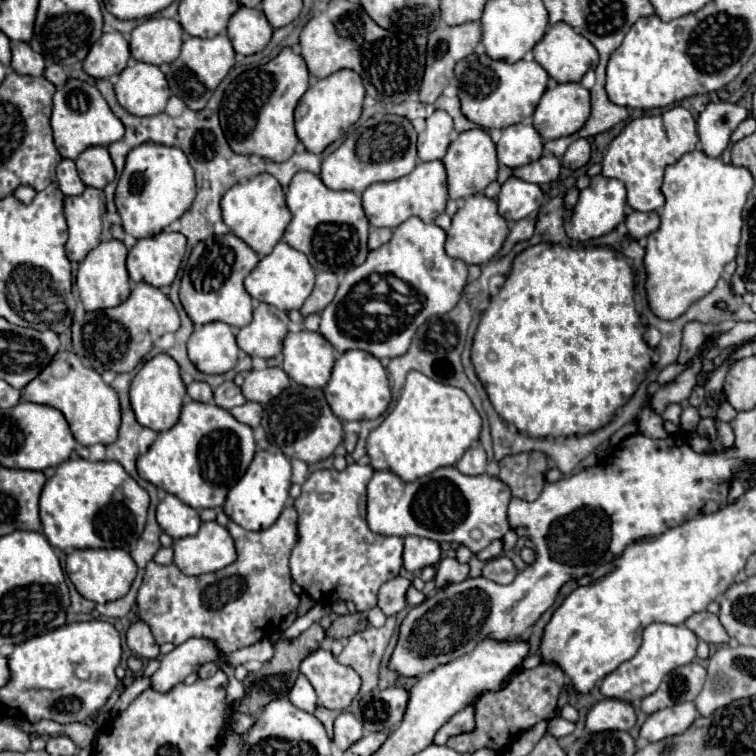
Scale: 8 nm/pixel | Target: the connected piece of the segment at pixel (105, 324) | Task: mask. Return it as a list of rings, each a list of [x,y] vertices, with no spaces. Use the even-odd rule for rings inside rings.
[[[139,282],[123,304],[109,310],[87,312],[81,320],[73,322],[73,352],[81,360],[87,360],[97,372],[131,372],[151,350],[155,338],[161,338],[165,332],[177,332],[179,326],[181,322],[173,302],[159,288]]]

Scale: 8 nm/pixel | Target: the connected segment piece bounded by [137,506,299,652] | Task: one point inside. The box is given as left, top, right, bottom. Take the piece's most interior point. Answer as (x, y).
(235, 607)

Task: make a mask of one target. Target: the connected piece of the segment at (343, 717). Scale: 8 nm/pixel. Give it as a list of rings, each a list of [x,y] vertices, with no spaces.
[[[341,712],[335,718],[335,736],[333,736],[333,742],[339,748],[347,750],[361,736],[363,736],[363,726],[361,726],[361,722],[351,712]]]

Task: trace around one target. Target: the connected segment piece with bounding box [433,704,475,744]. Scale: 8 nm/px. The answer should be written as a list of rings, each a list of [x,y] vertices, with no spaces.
[[[473,704],[471,708],[465,708],[463,712],[457,712],[437,734],[435,734],[435,740],[433,744],[445,744],[447,738],[459,734],[459,732],[471,732],[471,728],[475,726],[475,710],[473,710]]]

